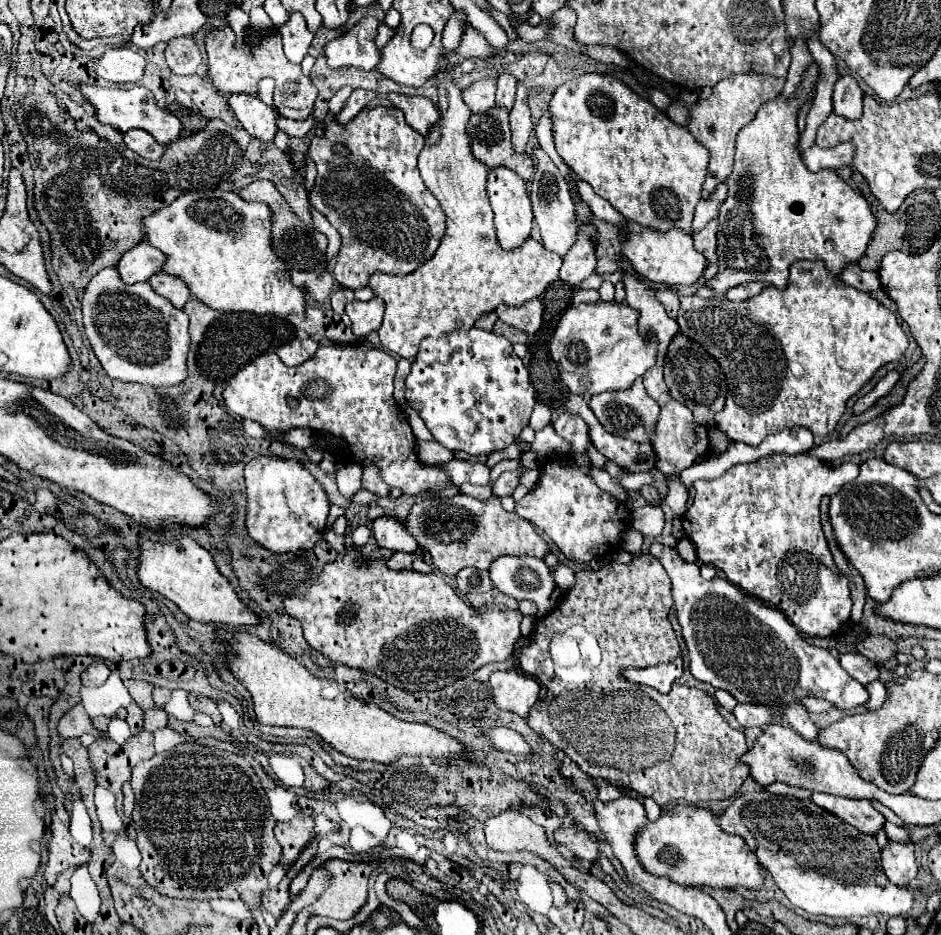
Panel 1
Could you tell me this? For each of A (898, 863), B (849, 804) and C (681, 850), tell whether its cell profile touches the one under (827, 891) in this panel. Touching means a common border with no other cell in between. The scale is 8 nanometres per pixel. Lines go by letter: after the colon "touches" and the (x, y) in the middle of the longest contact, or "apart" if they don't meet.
A: touches (886, 874)
B: touches (840, 818)
C: touches (745, 844)

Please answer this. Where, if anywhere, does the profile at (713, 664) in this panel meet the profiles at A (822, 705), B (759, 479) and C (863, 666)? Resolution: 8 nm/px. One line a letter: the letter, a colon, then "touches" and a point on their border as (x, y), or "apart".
A: touches (819, 698)
B: touches (765, 602)
C: touches (849, 673)

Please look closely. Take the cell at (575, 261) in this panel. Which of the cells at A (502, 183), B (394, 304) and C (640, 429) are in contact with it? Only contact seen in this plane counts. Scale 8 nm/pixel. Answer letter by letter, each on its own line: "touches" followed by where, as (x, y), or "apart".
A: apart
B: touches (560, 268)
C: apart

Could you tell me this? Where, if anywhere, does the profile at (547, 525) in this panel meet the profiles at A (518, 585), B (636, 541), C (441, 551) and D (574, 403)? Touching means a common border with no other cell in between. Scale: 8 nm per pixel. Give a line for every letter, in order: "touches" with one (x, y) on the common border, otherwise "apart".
A: apart
B: touches (622, 534)
C: touches (524, 518)
D: touches (584, 421)

